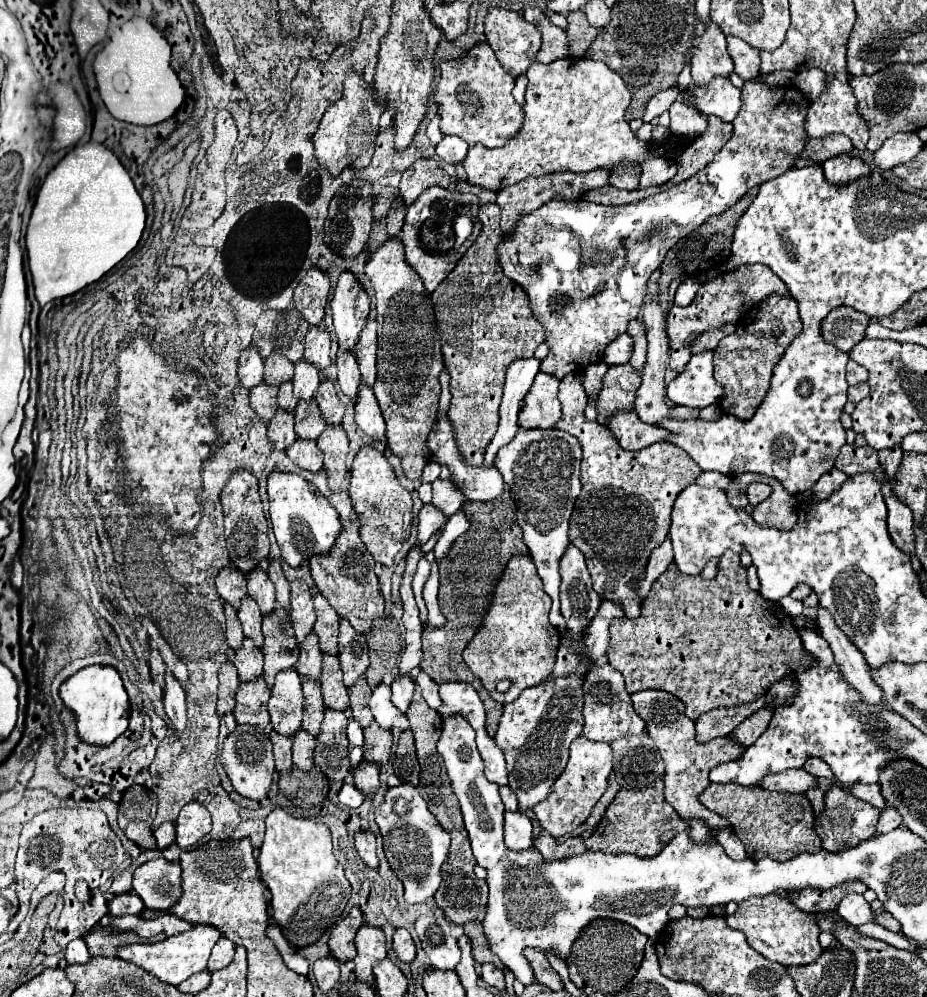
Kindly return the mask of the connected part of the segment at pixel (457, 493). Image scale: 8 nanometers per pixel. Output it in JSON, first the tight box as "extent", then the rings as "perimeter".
{"extent":[432,479,464,517],"perimeter":[[[436,479],[432,483],[432,491],[434,491],[434,497],[432,497],[432,505],[438,507],[446,517],[454,515],[462,503],[464,503],[464,495],[462,495],[462,489],[456,487],[450,479],[448,481],[442,481],[442,479]]]}

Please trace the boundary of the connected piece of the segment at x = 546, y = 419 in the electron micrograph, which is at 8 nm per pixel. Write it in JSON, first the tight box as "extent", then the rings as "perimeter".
{"extent":[520,373,562,429],"perimeter":[[[538,373],[532,389],[524,397],[524,405],[520,409],[520,427],[522,429],[552,429],[556,427],[562,407],[556,397],[558,379],[548,373]]]}

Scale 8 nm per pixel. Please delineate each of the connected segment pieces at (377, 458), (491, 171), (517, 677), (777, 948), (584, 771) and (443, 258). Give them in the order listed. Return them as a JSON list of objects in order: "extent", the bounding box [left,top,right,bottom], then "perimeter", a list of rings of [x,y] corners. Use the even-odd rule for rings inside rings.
[{"extent":[350,447,412,567],"perimeter":[[[362,447],[350,467],[350,499],[360,521],[360,539],[366,543],[370,555],[390,567],[394,555],[408,539],[412,529],[412,497],[410,491],[400,485],[392,465],[374,447]]]},{"extent":[464,59,676,191],"perimeter":[[[558,59],[550,65],[532,63],[526,71],[526,103],[524,125],[516,137],[504,147],[488,149],[484,145],[472,145],[464,169],[468,183],[490,191],[500,191],[530,175],[546,175],[558,171],[584,173],[592,169],[610,169],[622,159],[642,163],[640,189],[658,187],[676,175],[676,165],[666,159],[650,157],[648,143],[634,137],[624,111],[630,105],[630,91],[620,75],[616,75],[606,63],[592,59]]]},{"extent":[462,555,560,701],"perimeter":[[[514,555],[494,587],[490,609],[486,611],[480,629],[462,653],[466,665],[482,681],[494,701],[514,701],[526,687],[534,687],[552,675],[560,633],[550,625],[548,611],[550,597],[542,589],[542,581],[536,575],[530,555]],[[502,679],[510,679],[512,683],[506,693],[496,691],[496,683]]]},{"extent":[726,895,822,967],"perimeter":[[[768,895],[764,899],[760,897],[746,899],[744,903],[738,905],[734,915],[726,915],[726,923],[732,929],[740,929],[746,935],[748,943],[754,947],[754,951],[786,967],[808,965],[816,961],[822,953],[822,947],[818,943],[820,927],[816,925],[812,915],[800,911],[794,903],[790,903],[782,895]]]},{"extent":[534,735,612,837],"perimeter":[[[584,735],[576,737],[570,745],[570,759],[568,759],[564,773],[552,785],[548,799],[540,801],[534,807],[534,815],[540,821],[540,825],[552,837],[564,837],[564,835],[574,833],[588,819],[592,807],[604,795],[610,771],[612,771],[612,749],[610,749],[610,745],[584,739]]]},{"extent":[400,187,480,293],"perimeter":[[[444,187],[426,189],[408,209],[400,239],[406,247],[406,263],[416,269],[428,293],[432,293],[456,267],[480,233],[480,201],[476,195],[448,191]]]}]

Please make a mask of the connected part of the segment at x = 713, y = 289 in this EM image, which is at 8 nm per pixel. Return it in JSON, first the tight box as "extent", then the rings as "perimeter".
{"extent":[668,265,788,373],"perimeter":[[[750,265],[750,267],[742,267],[740,271],[732,271],[732,273],[722,273],[718,279],[706,283],[700,287],[696,299],[688,305],[688,307],[672,307],[668,311],[668,339],[670,339],[670,369],[680,373],[684,371],[688,359],[692,357],[690,353],[690,345],[692,341],[708,331],[708,329],[716,329],[722,327],[726,323],[736,323],[738,321],[738,313],[746,307],[758,305],[760,301],[764,301],[770,293],[780,293],[784,295],[788,289],[784,285],[784,281],[772,273],[770,267],[766,265]]]}

